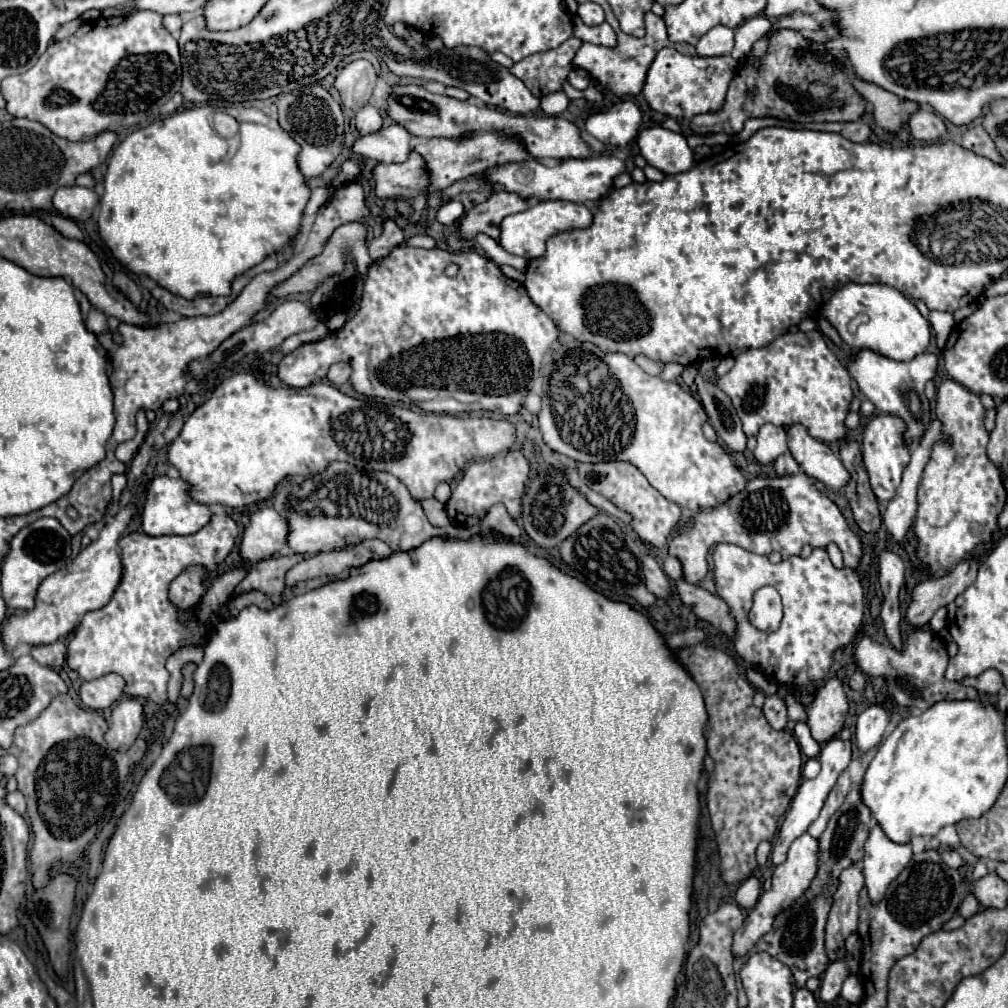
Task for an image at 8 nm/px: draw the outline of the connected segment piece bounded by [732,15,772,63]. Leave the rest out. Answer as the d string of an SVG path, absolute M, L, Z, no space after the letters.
M764 15L752 17L752 19L744 21L744 25L736 27L736 29L734 29L734 33L736 33L734 39L736 39L736 43L734 43L734 49L732 49L732 57L742 63L742 61L746 59L746 55L750 53L752 45L754 45L758 39L762 39L762 37L770 31L770 27L772 27L772 23L770 23L770 19L764 17Z

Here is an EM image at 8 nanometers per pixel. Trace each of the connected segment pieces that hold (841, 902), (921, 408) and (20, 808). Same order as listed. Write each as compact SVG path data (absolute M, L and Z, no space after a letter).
M852 863L840 873L840 885L834 893L826 925L826 951L830 961L846 955L844 939L858 927L858 893L864 887L864 875L860 863Z
M860 349L858 353L850 355L846 361L846 369L850 377L858 383L858 389L876 405L882 413L898 415L906 421L908 429L904 433L904 439L908 443L922 437L926 425L932 421L930 417L930 405L924 403L924 385L934 379L938 369L938 355L936 353L920 353L910 361L894 361L888 359L872 349Z
M20 791L8 793L8 795L6 795L6 801L8 801L8 805L10 805L14 811L18 811L20 815L26 813L26 797L24 797Z

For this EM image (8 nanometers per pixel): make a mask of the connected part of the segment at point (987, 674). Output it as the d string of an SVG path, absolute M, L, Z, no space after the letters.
M986 669L982 675L978 677L966 677L962 679L964 685L978 689L980 693L998 693L1002 689L1002 675L996 669Z

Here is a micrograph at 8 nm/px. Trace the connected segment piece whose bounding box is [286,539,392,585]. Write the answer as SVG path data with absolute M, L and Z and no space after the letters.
M364 539L356 545L348 545L342 549L332 549L332 551L320 551L298 565L294 565L286 573L286 583L294 585L298 581L314 579L318 575L338 575L344 569L358 567L364 561L370 561L372 557L388 557L392 549L380 541L380 539Z

